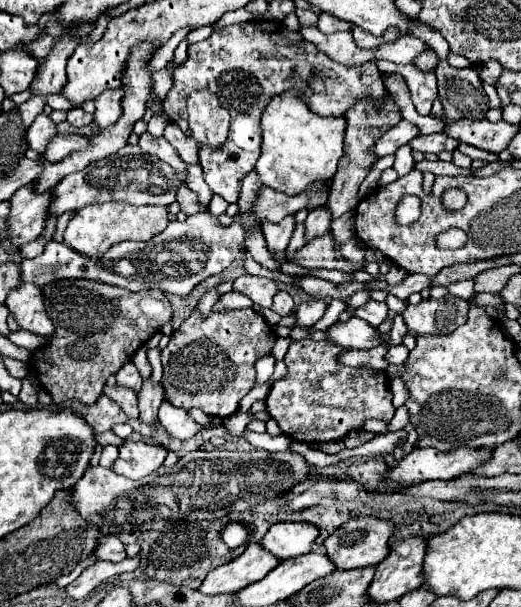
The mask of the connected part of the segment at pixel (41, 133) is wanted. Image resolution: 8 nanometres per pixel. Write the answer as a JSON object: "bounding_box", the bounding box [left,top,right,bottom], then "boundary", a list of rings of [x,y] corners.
{"bounding_box":[26,115,56,155],"boundary":[[[40,115],[38,119],[34,119],[34,123],[30,125],[28,133],[26,133],[26,139],[28,139],[28,145],[30,149],[38,151],[40,155],[46,151],[50,139],[56,135],[56,125],[52,123],[52,119],[48,115]]]}

